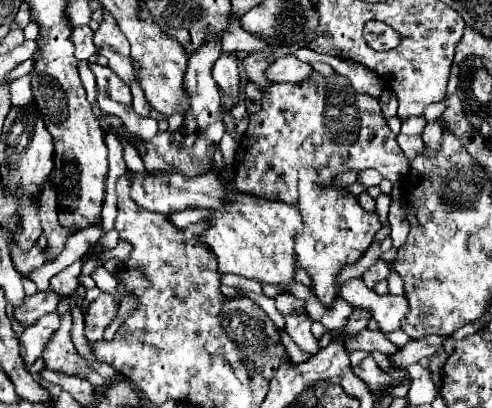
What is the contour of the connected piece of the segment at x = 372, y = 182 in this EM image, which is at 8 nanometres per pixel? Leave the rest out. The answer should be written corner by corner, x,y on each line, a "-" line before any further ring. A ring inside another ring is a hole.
362,170
360,176
358,176
358,180
360,180
366,188
370,188
370,186
378,186
378,184
382,182
382,174
380,174
378,170

